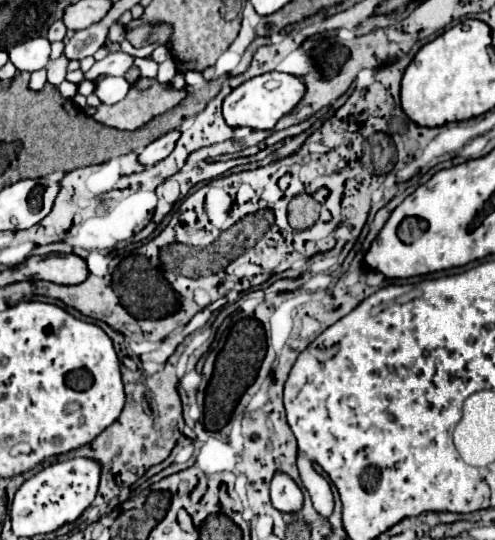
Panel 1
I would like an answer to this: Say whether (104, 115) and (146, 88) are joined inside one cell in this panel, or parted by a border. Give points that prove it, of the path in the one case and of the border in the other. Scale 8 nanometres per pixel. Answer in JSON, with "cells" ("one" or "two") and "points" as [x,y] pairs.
{"cells":"one","points":[[128,105]]}

